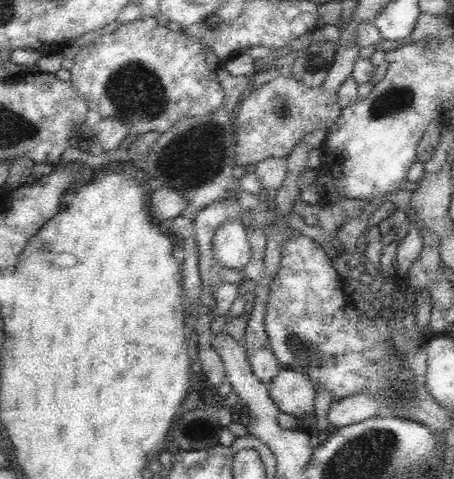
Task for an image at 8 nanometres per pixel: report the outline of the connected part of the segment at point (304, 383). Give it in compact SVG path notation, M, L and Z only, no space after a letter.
M282 368L268 384L270 398L280 412L299 418L314 415L317 387L307 375Z

